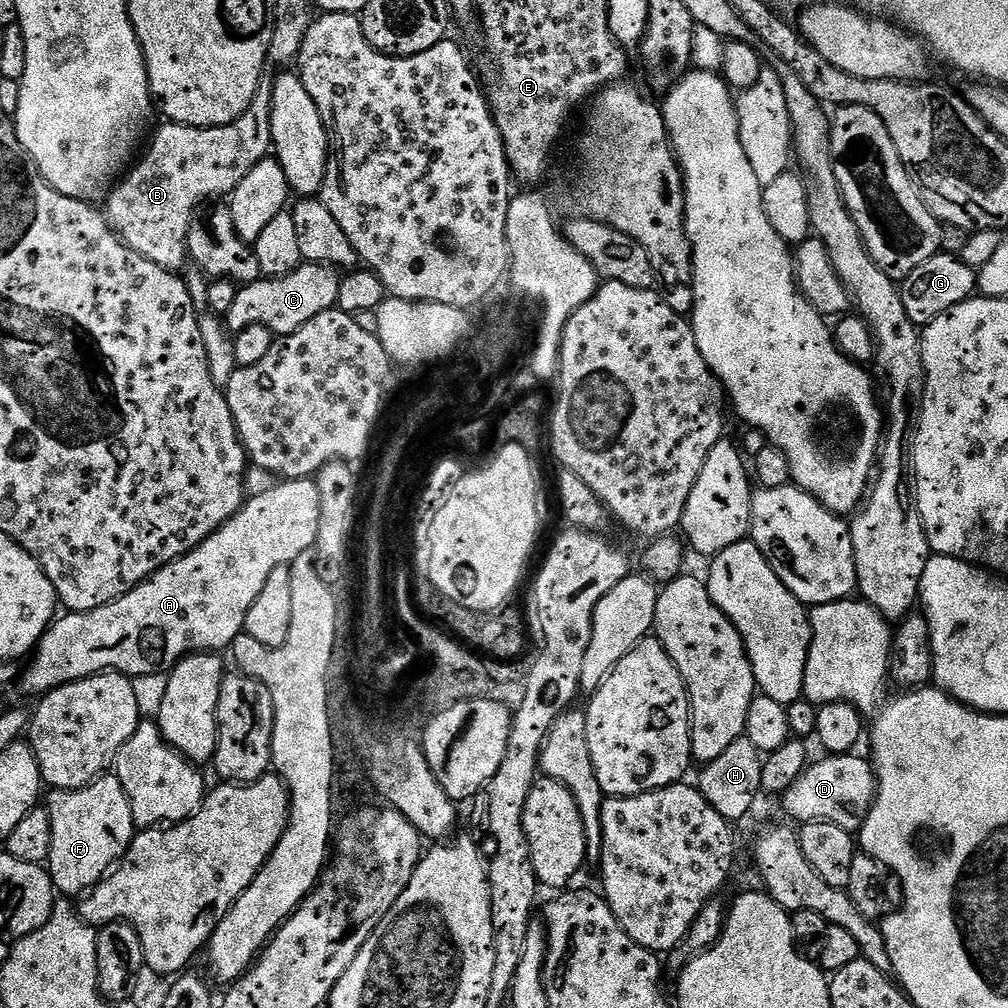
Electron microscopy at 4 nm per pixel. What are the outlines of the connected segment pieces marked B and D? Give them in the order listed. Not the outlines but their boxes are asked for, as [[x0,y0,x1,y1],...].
[[106,78,273,273],[783,754,876,834]]

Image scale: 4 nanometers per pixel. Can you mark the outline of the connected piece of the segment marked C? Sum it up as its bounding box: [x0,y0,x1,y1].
[226,263,341,337]

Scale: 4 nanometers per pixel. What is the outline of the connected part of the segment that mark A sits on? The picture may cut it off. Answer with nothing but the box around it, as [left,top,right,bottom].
[22,479,320,698]

